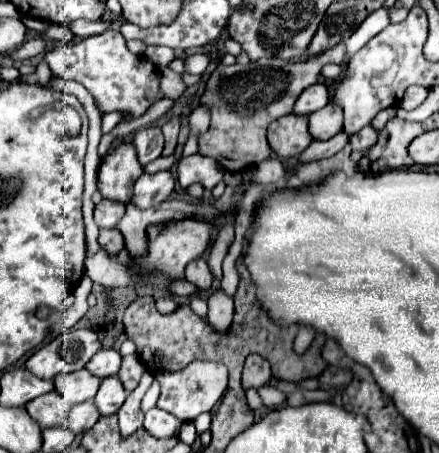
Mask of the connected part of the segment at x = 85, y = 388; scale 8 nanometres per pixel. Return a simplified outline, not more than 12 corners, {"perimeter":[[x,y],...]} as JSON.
{"perimeter":[[86,368],[58,374],[56,390],[70,402],[92,400],[100,380]]}

